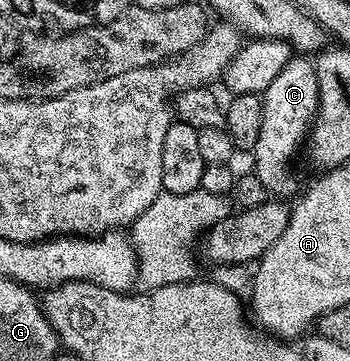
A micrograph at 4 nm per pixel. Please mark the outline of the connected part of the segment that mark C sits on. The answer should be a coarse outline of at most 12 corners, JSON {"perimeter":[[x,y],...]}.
{"perimeter":[[293,55],[261,94],[253,171],[298,194],[290,161],[319,106],[315,62]]}

